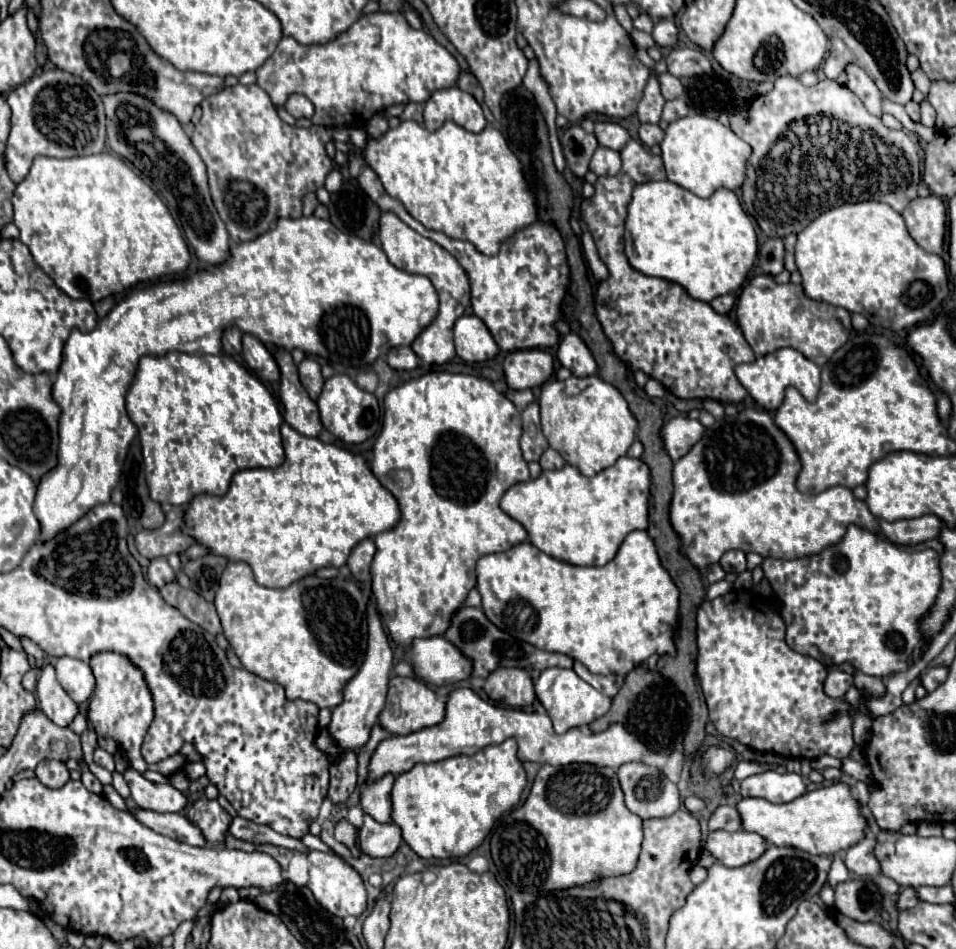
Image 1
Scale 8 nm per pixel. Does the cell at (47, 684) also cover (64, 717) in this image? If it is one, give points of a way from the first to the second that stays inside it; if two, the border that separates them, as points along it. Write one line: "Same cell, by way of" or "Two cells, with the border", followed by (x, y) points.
Same cell, by way of (57, 691), (68, 705)

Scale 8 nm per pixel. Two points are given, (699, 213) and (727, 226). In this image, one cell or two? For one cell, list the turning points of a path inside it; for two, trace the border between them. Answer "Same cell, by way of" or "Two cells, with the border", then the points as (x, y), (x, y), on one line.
Same cell, by way of (713, 214)

